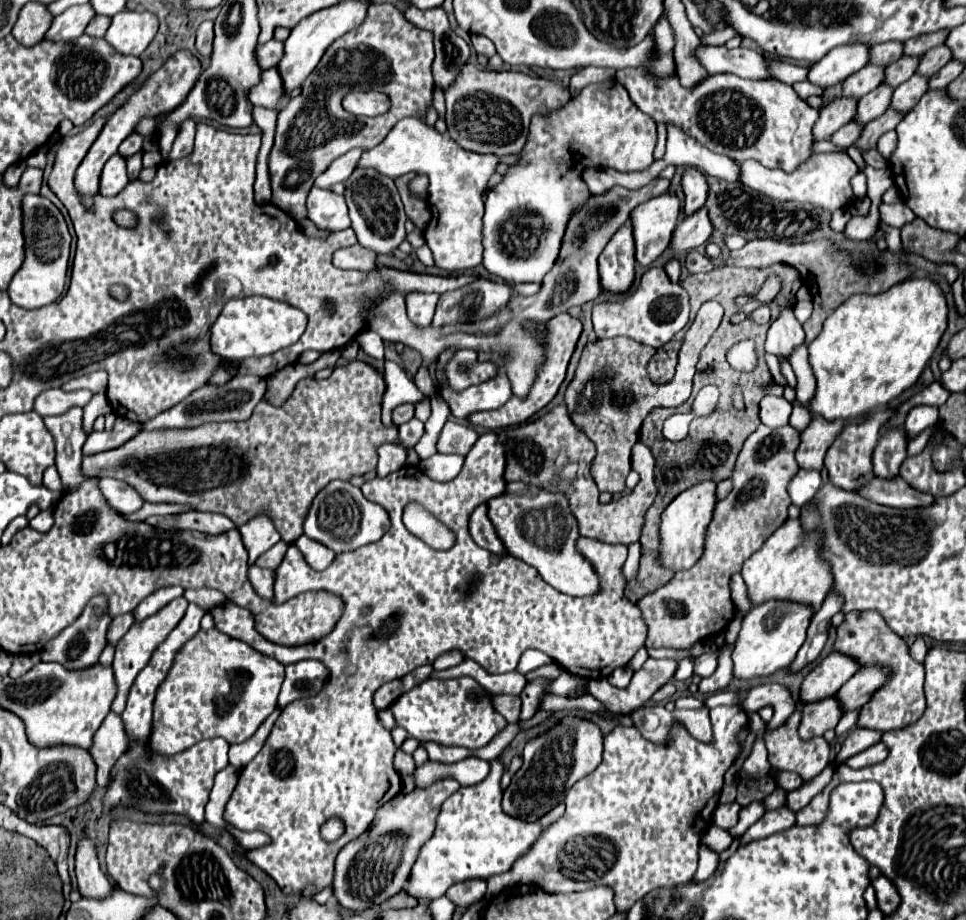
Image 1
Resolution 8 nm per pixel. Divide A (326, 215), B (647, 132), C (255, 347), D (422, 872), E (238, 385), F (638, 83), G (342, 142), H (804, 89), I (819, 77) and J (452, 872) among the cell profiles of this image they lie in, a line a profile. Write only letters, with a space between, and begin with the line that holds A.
A
B
C
D J
E
F
G
H
I

